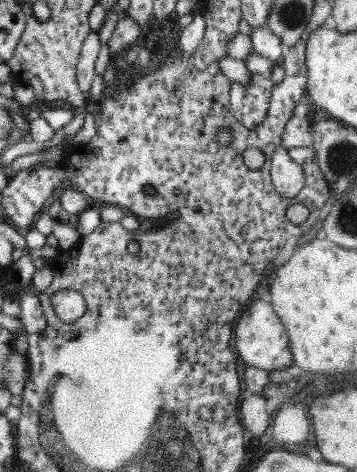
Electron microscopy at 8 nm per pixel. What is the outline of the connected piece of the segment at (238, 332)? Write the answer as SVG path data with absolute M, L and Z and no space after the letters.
M267 300L251 302L237 318L233 332L235 332L235 350L243 358L244 366L249 365L269 372L294 363L285 328Z

